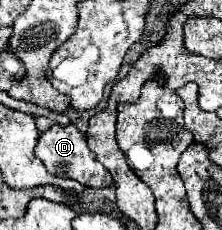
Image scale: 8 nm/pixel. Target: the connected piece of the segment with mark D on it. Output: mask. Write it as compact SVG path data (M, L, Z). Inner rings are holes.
M59 124L51 126L39 138L35 154L37 154L37 158L43 160L43 164L47 166L47 170L53 172L53 174L57 174L57 176L73 178L73 180L77 180L77 182L81 182L83 186L89 186L89 188L107 188L107 186L113 184L111 174L97 160L97 156L89 150L87 136L83 132L79 132L73 124L69 124L69 126L59 126Z

